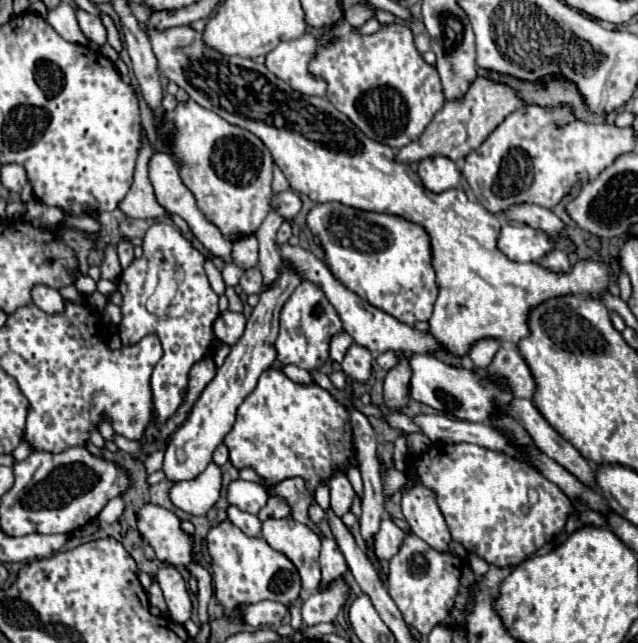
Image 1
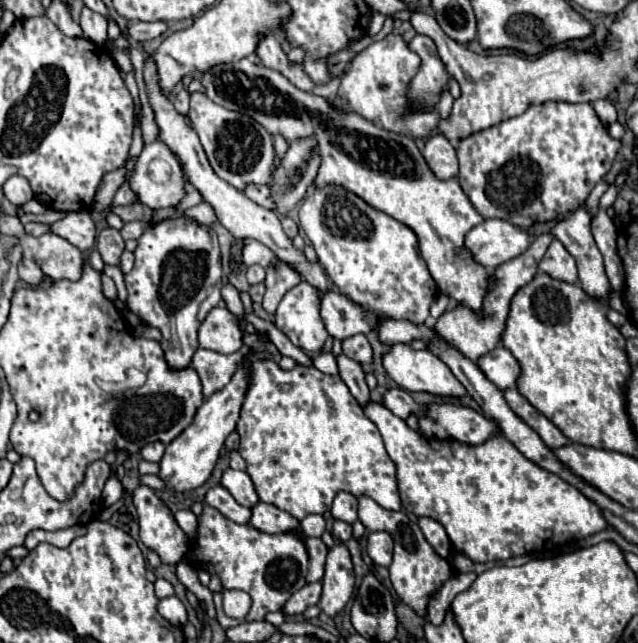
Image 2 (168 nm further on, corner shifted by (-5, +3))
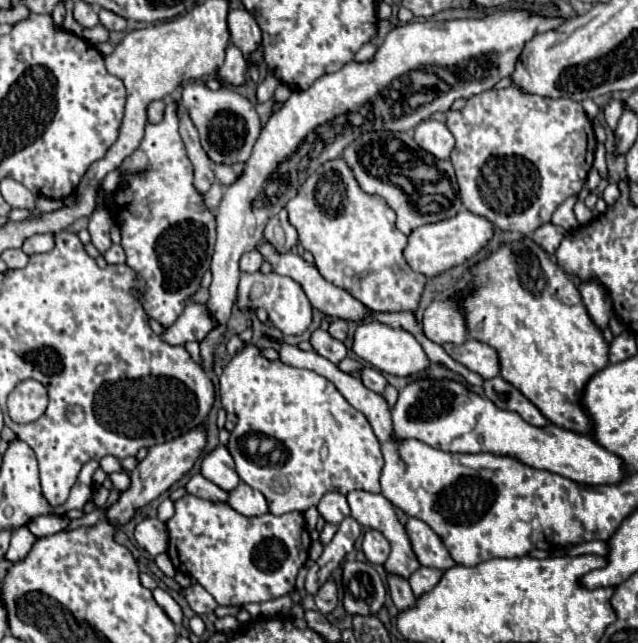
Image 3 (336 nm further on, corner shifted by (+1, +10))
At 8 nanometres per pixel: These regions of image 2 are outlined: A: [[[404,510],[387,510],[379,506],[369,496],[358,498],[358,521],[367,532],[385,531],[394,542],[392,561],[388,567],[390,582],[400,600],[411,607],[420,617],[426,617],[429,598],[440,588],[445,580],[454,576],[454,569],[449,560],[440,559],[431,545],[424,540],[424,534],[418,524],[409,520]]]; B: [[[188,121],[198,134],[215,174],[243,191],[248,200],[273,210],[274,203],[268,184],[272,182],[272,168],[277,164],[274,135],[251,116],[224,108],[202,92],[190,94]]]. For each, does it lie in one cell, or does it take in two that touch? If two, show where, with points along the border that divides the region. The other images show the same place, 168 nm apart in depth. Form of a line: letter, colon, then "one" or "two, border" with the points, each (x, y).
A: one
B: two, border (267, 185), (249, 182), (242, 188), (243, 190)

